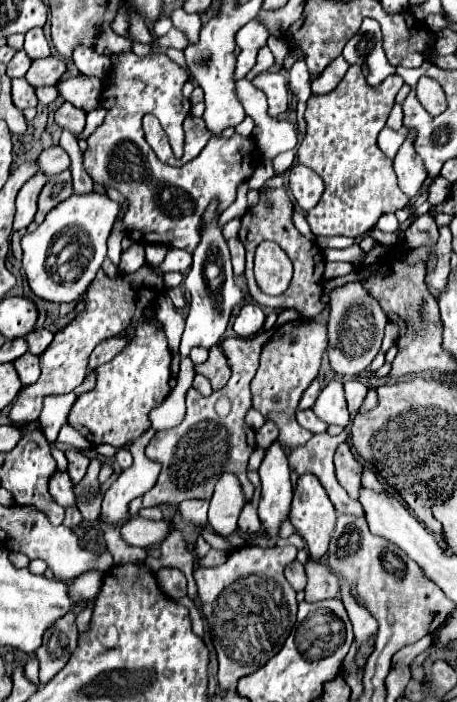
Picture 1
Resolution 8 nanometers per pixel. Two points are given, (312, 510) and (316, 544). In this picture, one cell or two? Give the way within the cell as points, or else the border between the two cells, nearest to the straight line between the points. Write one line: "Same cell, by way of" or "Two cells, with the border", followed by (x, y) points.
Same cell, by way of (317, 527)

